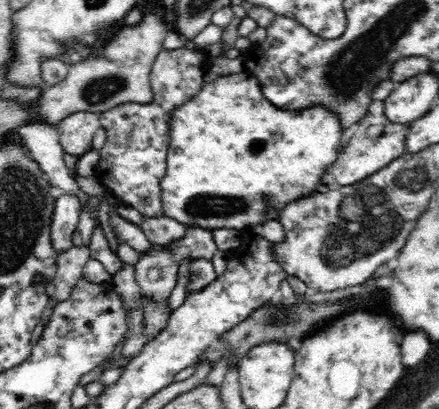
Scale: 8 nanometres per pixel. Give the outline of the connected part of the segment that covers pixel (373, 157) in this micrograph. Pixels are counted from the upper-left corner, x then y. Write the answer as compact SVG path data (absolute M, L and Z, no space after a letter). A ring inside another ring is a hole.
M367 112L367 114L355 124L355 128L344 138L346 142L343 148L341 148L337 160L333 162L333 166L329 166L329 168L323 172L321 184L324 184L324 189L355 184L367 178L367 176L375 174L377 170L385 168L387 164L391 164L393 160L397 160L399 156L406 152L407 128L408 124L392 123L384 114L374 116ZM377 124L383 124L384 131L378 138L371 138L371 136L367 135L367 128L369 128L369 126L377 126Z

